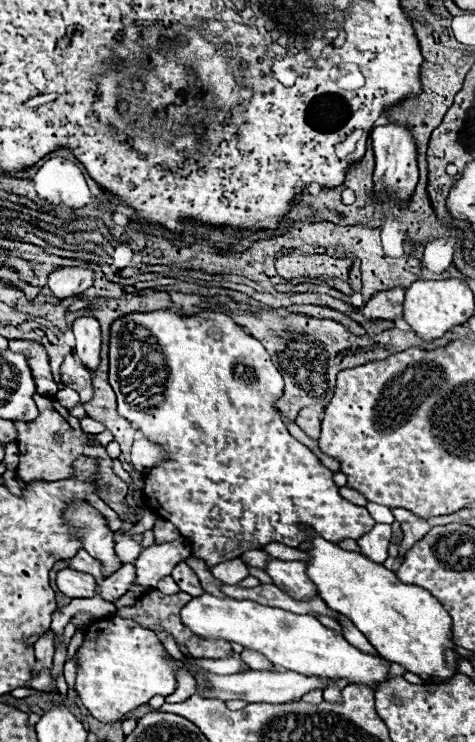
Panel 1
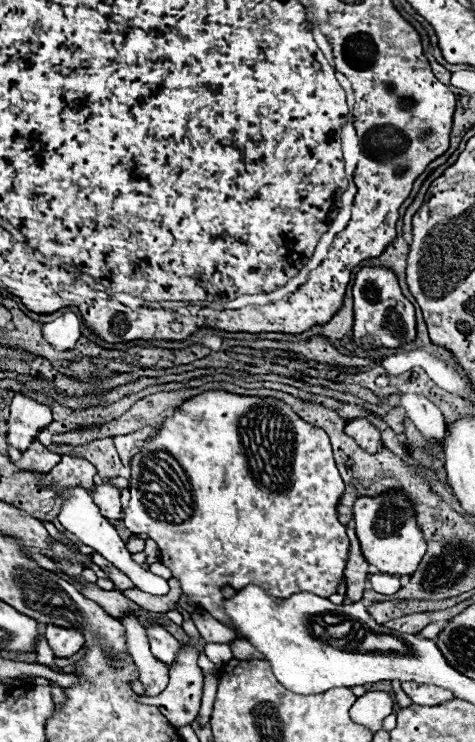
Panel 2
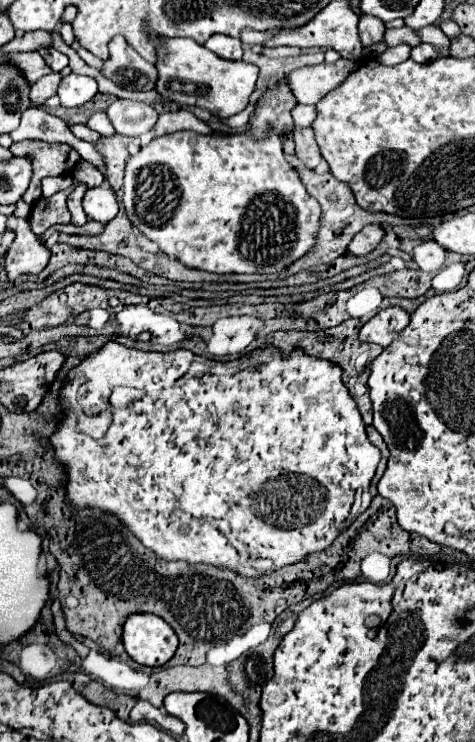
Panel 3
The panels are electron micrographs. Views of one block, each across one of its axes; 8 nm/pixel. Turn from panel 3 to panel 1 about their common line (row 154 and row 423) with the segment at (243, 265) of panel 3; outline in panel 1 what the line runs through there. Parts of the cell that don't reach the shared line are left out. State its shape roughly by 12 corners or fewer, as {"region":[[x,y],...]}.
{"region":[[230,316],[112,324],[146,506],[210,570],[376,522]]}

